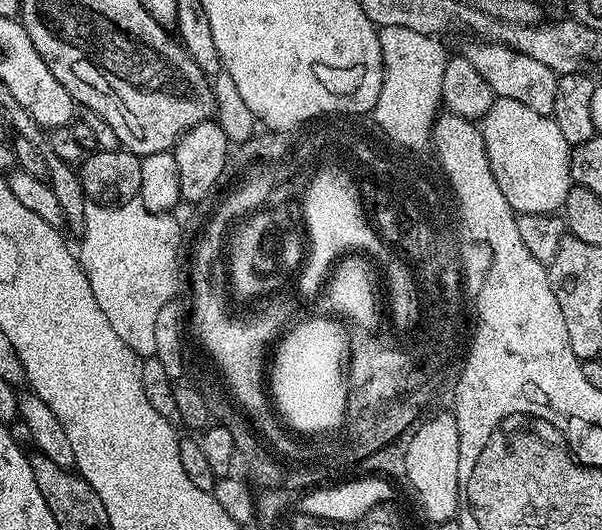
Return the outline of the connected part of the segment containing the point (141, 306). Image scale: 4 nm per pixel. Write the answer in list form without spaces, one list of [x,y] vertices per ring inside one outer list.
[[[133,200],[131,202],[123,202],[117,206],[103,206],[99,202],[87,201],[85,206],[85,228],[82,233],[83,240],[80,250],[78,246],[78,257],[80,265],[84,270],[87,280],[90,281],[91,292],[94,294],[94,298],[98,303],[99,310],[104,312],[106,320],[110,322],[111,328],[117,333],[126,346],[133,352],[139,355],[141,358],[153,357],[155,355],[155,321],[158,320],[158,314],[166,306],[168,302],[175,299],[175,292],[178,288],[178,262],[180,263],[182,241],[184,238],[183,231],[180,224],[178,228],[177,222],[172,219],[172,216],[167,214],[154,214],[150,212],[139,200]]]

